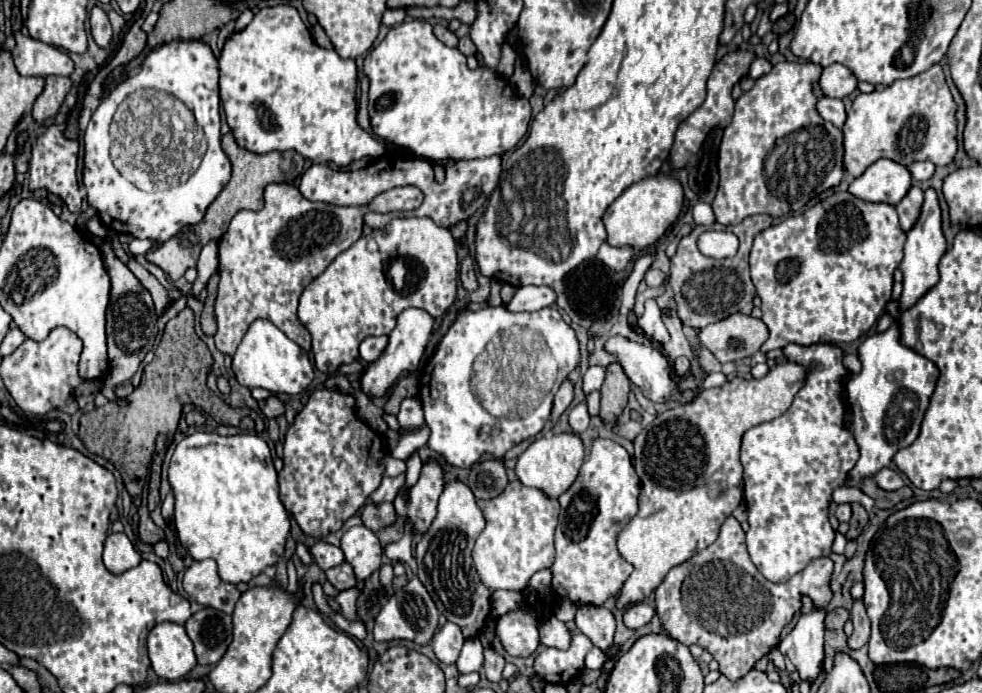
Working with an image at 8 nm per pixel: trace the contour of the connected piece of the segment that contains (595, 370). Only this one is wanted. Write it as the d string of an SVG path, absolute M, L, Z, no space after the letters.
M599 365L589 367L583 375L583 391L591 393L591 391L599 389L603 385L603 377L605 377L605 367L599 367Z

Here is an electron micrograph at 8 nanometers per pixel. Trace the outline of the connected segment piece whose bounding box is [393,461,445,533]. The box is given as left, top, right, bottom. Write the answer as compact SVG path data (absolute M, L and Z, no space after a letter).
M431 461L429 465L423 467L419 481L409 491L409 501L405 501L403 497L405 489L401 489L401 493L393 501L397 515L403 519L411 519L415 531L423 533L423 529L427 529L427 525L431 525L431 521L435 519L437 499L443 491L443 485L445 481L441 465L437 461Z

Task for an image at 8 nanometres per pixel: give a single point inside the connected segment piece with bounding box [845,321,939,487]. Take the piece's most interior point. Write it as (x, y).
(888, 366)

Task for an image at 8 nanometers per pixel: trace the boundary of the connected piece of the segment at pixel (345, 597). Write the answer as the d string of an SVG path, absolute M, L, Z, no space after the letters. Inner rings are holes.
M349 589L349 591L341 591L337 597L337 603L341 605L341 613L347 621L355 621L357 619L357 599L359 593L357 589Z

